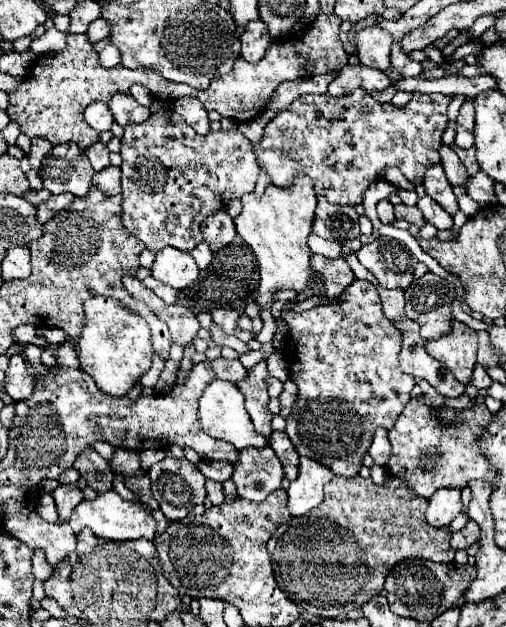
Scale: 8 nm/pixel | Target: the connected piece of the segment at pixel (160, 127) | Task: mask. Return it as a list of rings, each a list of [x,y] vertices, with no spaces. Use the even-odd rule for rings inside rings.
[[[162,112],[152,114],[142,124],[130,124],[124,127],[122,136],[122,224],[124,228],[134,234],[144,246],[152,252],[160,252],[166,246],[174,246],[178,250],[192,250],[196,244],[202,242],[200,222],[226,208],[226,204],[234,198],[240,198],[252,192],[256,178],[260,174],[254,150],[250,140],[238,132],[237,129],[208,132],[206,136],[196,134],[180,114],[176,112]]]

